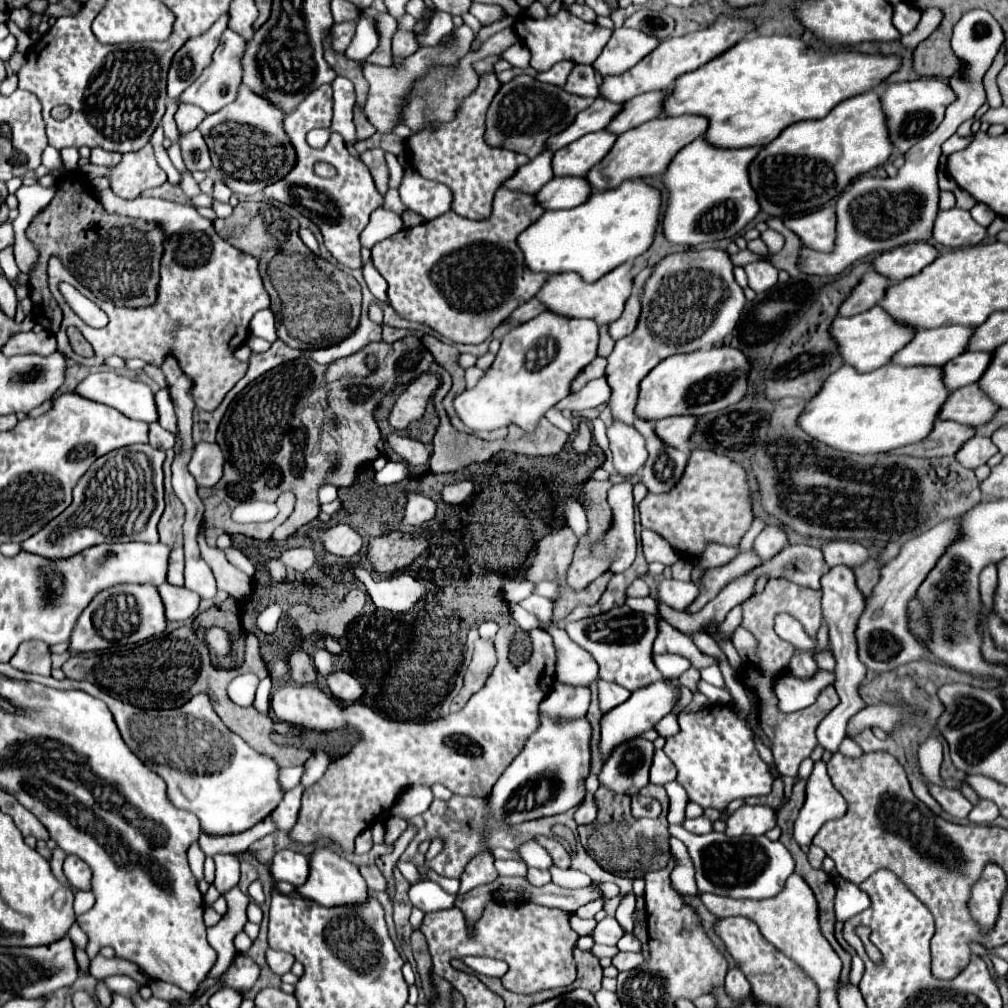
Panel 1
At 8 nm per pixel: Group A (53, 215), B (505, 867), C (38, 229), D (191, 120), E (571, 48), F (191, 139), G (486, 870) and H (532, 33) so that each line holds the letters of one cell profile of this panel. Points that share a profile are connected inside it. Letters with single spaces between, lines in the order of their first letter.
A C
B
D
E H
F
G

